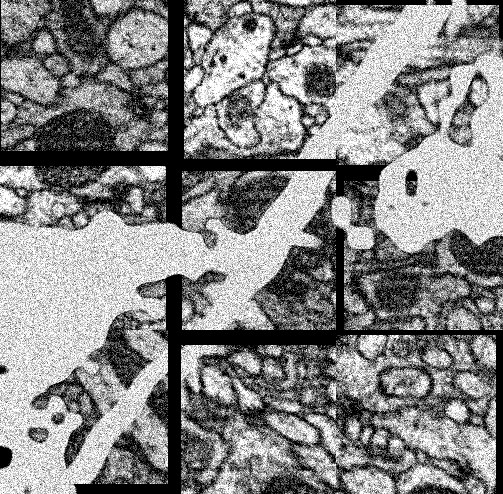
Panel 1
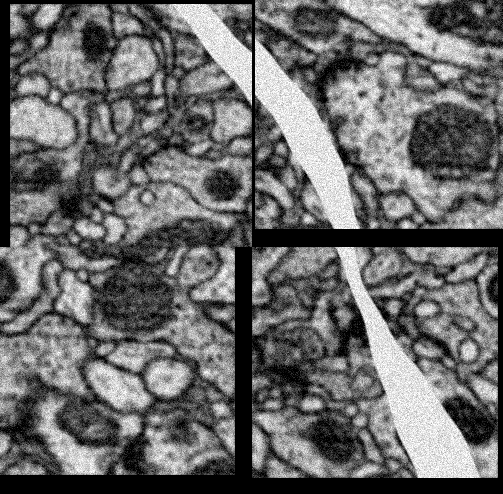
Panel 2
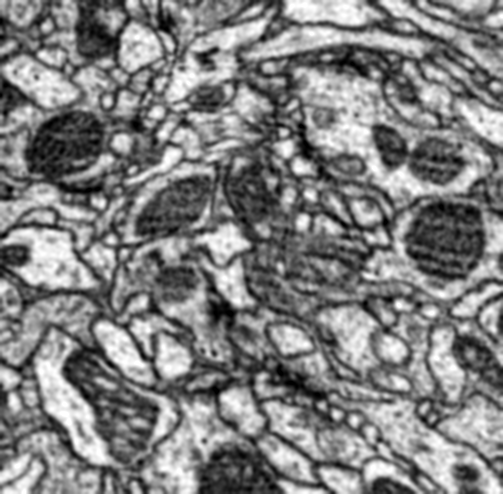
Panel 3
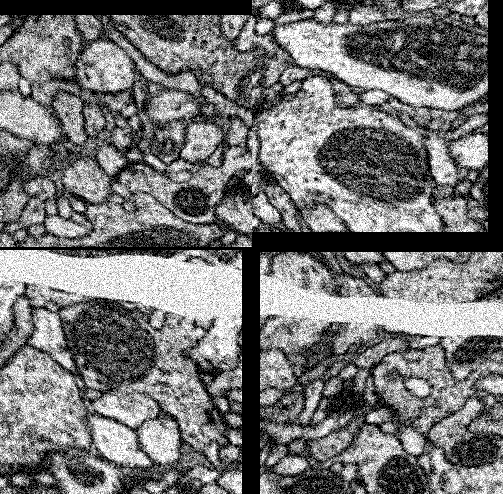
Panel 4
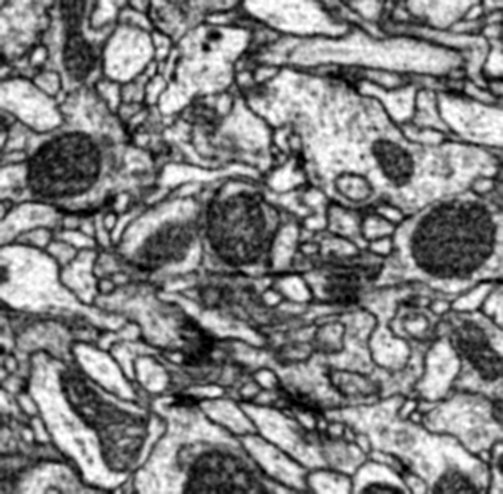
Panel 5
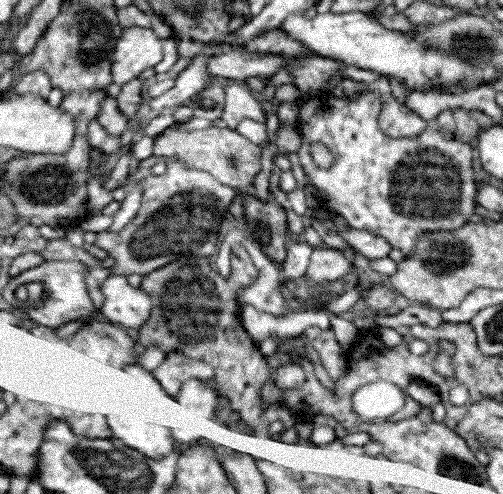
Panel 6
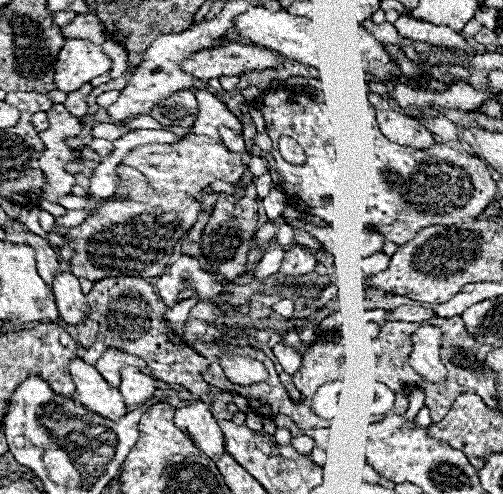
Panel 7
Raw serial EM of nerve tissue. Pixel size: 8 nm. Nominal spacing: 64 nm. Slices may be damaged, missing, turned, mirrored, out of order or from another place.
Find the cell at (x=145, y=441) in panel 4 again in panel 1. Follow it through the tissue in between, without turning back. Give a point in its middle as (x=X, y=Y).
(x=217, y=386)

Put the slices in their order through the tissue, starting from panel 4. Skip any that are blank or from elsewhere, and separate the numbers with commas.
4, 2, 6, 7, 3, 5, 1

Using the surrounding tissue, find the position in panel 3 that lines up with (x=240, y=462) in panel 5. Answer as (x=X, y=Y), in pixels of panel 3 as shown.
(x=247, y=459)

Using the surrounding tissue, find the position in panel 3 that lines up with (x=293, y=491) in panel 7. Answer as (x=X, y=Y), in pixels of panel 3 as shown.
(x=348, y=461)

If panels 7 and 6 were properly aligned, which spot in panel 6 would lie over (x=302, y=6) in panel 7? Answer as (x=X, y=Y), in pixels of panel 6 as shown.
(x=344, y=2)

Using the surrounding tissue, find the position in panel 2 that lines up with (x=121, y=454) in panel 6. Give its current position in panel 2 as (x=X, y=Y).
(x=90, y=403)

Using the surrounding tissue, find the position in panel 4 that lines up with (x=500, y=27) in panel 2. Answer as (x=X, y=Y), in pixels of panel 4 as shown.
(x=445, y=60)

